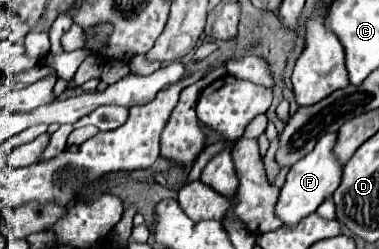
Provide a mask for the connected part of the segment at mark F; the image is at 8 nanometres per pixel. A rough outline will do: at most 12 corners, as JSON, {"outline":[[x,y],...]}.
{"outline":[[335,133],[289,169],[275,205],[285,227],[315,213],[341,181]]}

